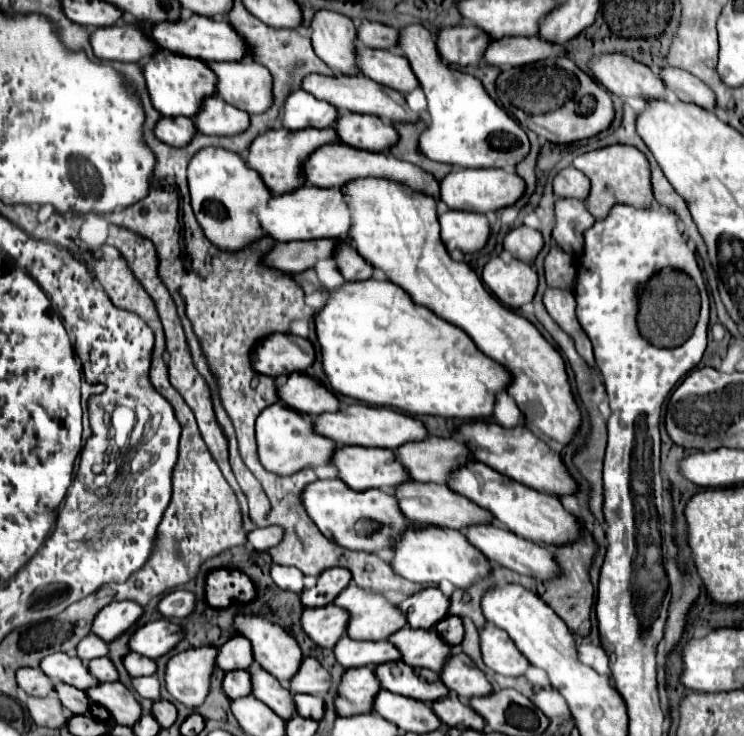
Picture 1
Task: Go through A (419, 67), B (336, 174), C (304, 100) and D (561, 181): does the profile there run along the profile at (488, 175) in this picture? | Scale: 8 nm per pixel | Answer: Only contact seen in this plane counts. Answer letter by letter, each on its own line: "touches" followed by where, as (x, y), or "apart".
A: touches (486, 166)
B: touches (438, 189)
C: apart
D: apart

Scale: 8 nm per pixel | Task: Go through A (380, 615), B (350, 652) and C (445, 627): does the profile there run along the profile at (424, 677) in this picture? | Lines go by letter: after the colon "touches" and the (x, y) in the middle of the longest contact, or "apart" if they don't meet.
A: apart
B: touches (387, 661)
C: apart

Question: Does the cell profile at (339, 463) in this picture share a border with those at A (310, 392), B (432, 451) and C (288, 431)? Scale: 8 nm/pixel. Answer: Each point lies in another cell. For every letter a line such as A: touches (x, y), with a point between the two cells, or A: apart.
A: apart
B: touches (401, 465)
C: touches (332, 454)

